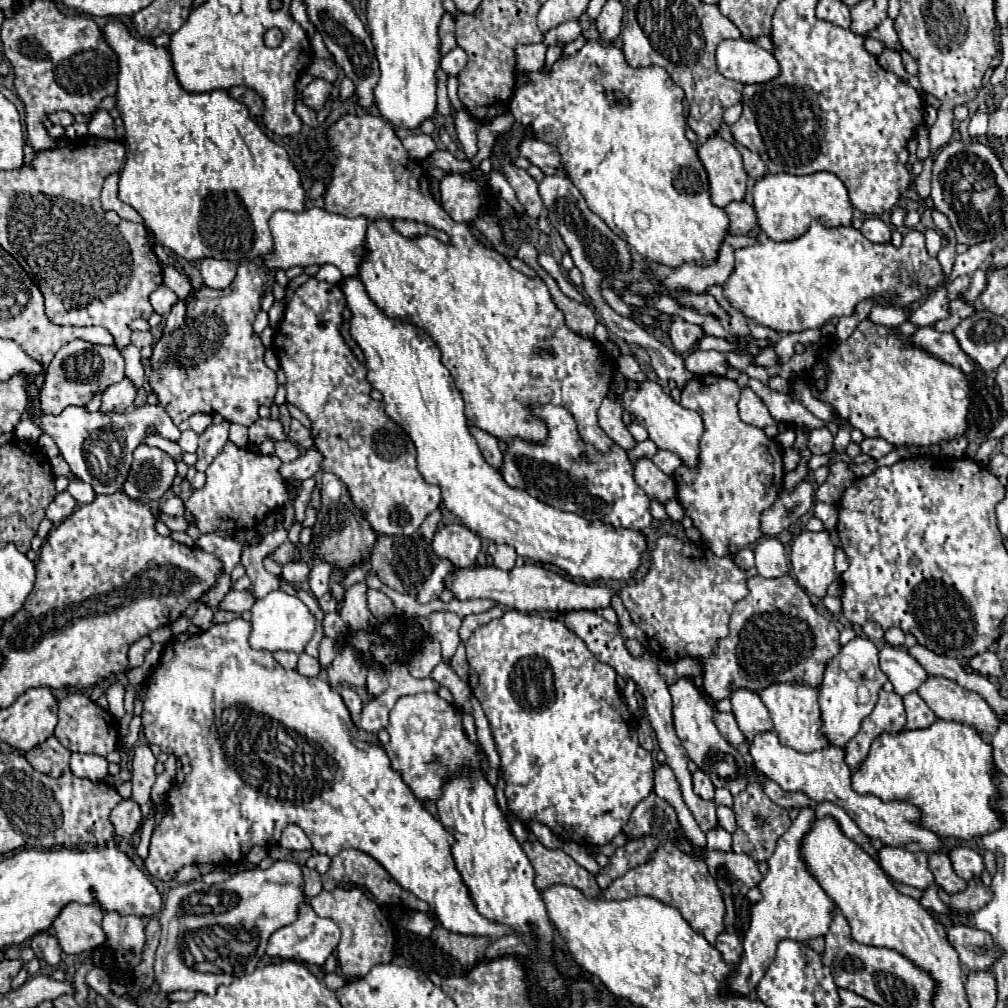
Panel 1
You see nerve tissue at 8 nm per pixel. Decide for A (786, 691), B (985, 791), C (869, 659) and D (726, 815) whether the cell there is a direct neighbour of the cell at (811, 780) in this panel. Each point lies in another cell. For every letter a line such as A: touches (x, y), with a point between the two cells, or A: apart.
A: touches (794, 748)
B: touches (892, 801)
C: touches (836, 746)
D: apart

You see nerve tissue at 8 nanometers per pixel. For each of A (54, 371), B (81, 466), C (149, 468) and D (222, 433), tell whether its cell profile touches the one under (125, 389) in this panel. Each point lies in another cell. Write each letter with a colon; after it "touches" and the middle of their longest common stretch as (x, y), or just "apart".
A: touches (113, 384)
B: touches (112, 412)
C: apart
D: apart

